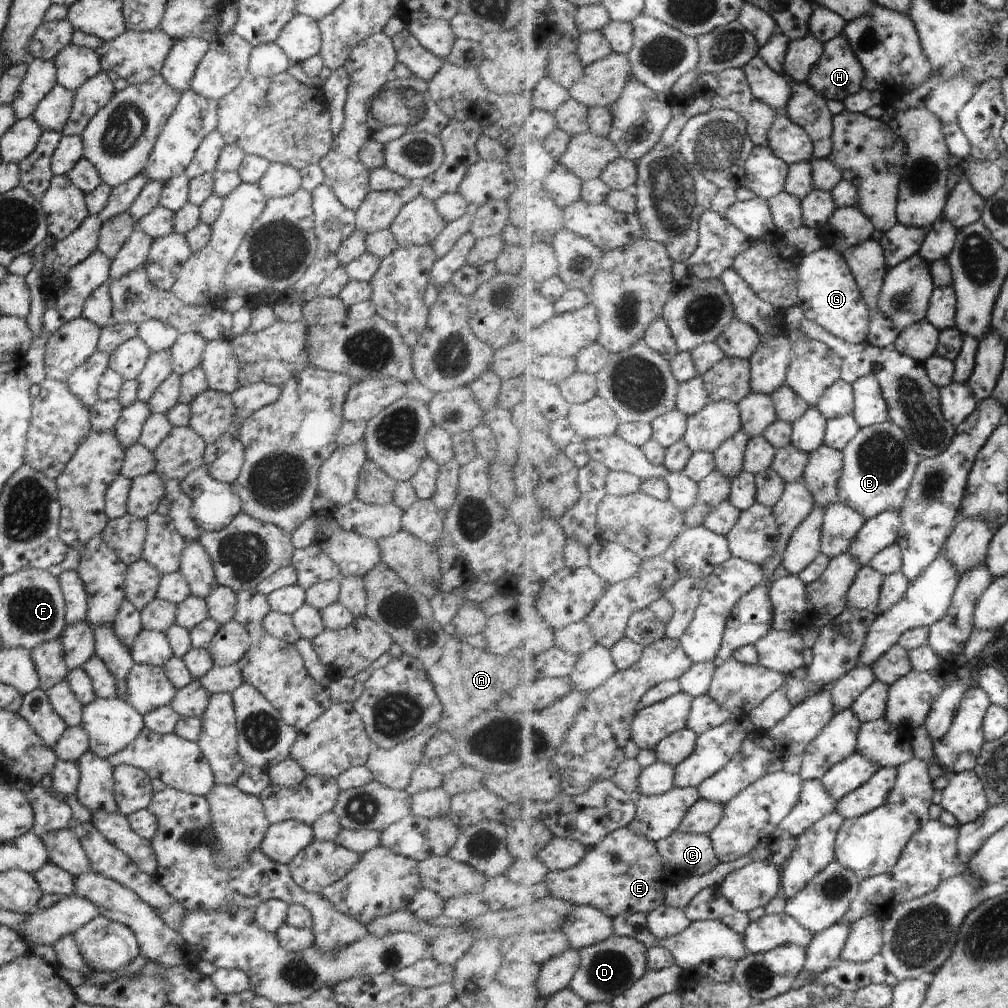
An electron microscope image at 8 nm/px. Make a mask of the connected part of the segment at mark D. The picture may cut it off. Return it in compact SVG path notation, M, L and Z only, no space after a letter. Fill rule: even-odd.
M612 936L600 944L582 948L582 966L570 988L574 989L578 996L584 997L589 1005L597 1002L610 1003L626 994L627 990L648 974L648 950L647 944L628 936Z

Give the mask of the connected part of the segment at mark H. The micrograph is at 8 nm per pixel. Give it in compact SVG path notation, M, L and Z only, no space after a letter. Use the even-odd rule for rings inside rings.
M846 34L825 44L826 52L816 66L809 83L822 92L828 100L846 99L864 89L867 72Z

